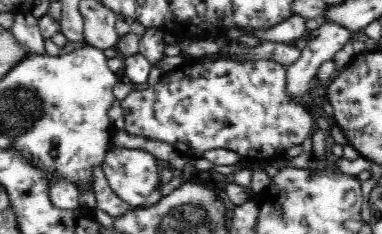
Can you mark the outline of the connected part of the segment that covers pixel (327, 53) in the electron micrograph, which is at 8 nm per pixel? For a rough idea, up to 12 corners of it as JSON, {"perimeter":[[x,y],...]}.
{"perimeter":[[324,17],[285,70],[285,93],[305,102],[321,64],[355,35]]}

